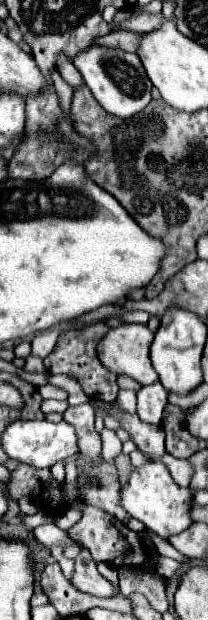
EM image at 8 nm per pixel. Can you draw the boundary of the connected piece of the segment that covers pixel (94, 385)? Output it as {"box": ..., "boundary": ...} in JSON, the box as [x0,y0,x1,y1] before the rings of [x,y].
{"box":[44,322,118,402],"boundary":[[[96,322],[96,324],[90,324],[86,328],[80,328],[80,330],[74,330],[70,334],[64,334],[60,336],[54,352],[50,356],[44,358],[44,368],[48,374],[66,374],[66,376],[74,376],[80,386],[84,388],[86,396],[90,398],[96,398],[96,400],[104,400],[104,402],[114,402],[116,396],[118,396],[118,384],[116,384],[116,374],[108,372],[102,362],[98,360],[96,356],[96,344],[98,340],[110,330],[108,324],[104,322]]]}

